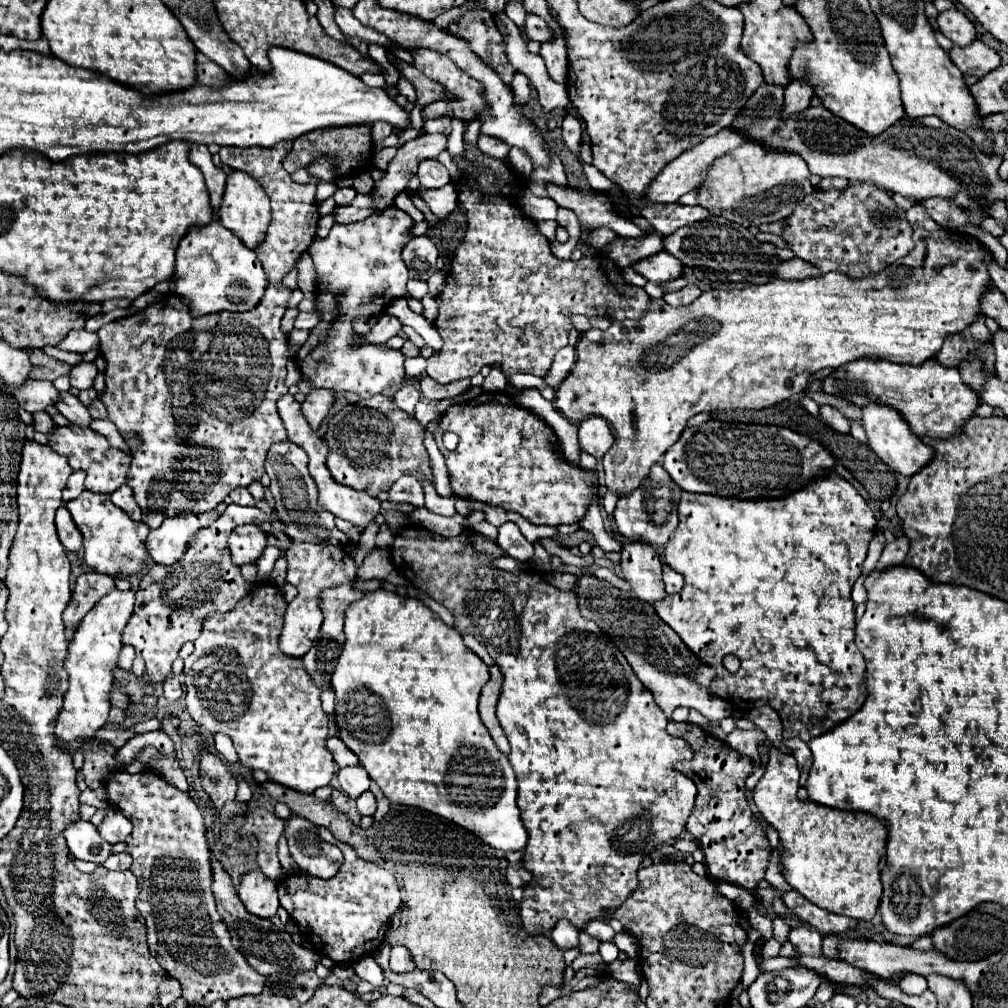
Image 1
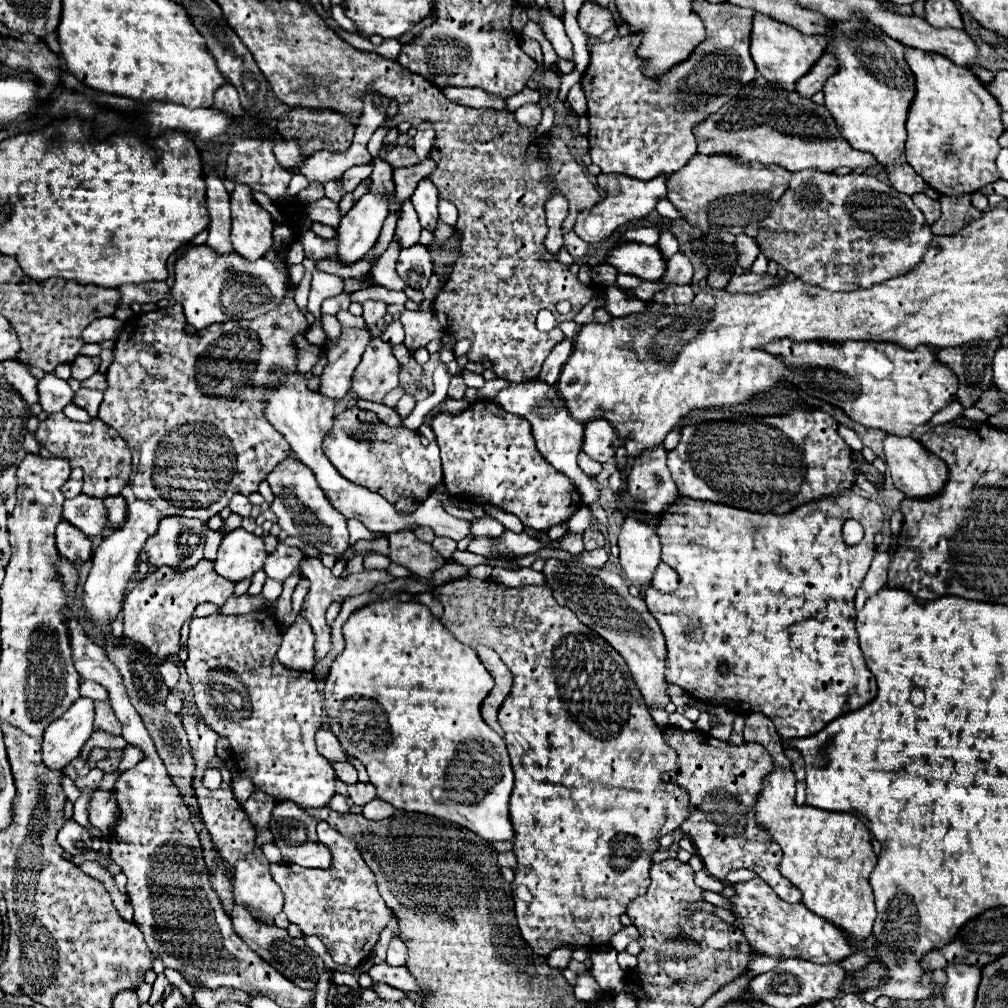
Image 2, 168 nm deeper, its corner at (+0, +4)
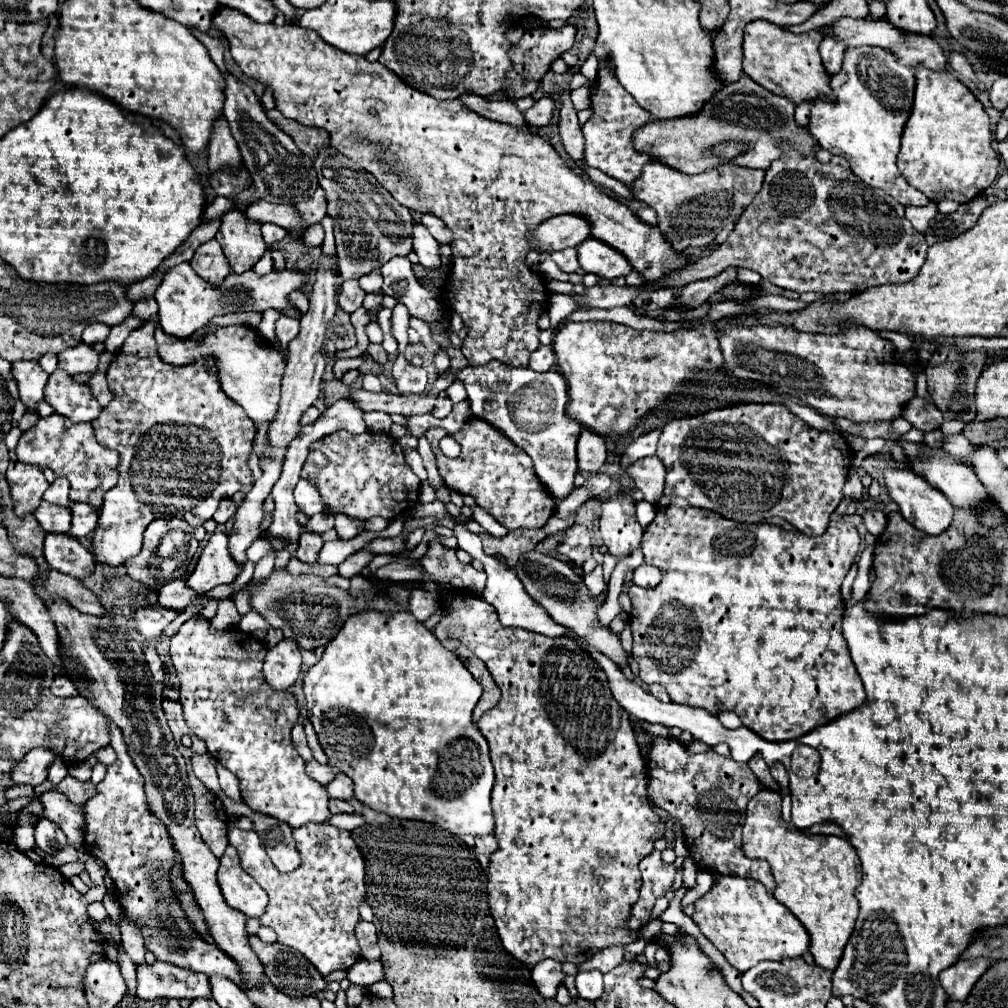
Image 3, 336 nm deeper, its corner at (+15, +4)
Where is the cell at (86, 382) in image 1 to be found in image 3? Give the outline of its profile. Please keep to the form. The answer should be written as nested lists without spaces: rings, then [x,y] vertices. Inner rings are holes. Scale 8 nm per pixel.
[[[80,342],[78,346],[68,348],[58,354],[58,368],[66,370],[70,374],[94,372],[98,366],[98,358],[100,358],[100,354],[92,346]]]

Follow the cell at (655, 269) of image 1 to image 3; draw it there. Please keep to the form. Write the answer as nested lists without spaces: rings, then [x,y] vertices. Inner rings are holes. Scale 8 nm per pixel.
[[[594,238],[584,240],[584,244],[578,244],[576,254],[578,254],[578,264],[584,272],[596,274],[606,280],[628,276],[632,272],[630,262],[618,250],[612,250],[608,244]]]

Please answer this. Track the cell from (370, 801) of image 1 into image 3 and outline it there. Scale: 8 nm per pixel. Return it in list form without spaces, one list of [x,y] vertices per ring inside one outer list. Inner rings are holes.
[[[342,772],[336,774],[336,778],[326,784],[326,792],[330,798],[340,798],[340,800],[350,800],[354,796],[354,784],[348,776],[344,776]]]

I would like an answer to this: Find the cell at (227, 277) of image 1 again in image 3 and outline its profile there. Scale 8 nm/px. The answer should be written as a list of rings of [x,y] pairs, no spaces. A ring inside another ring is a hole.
[[[188,262],[170,268],[164,274],[162,284],[156,288],[156,302],[158,302],[158,316],[160,326],[166,334],[176,338],[190,338],[196,330],[206,326],[214,316],[228,314],[228,312],[264,312],[268,308],[292,308],[288,302],[288,294],[294,290],[302,290],[308,284],[308,274],[300,270],[282,270],[270,272],[266,276],[256,276],[254,270],[244,274],[230,274],[220,288],[212,288],[206,284]]]

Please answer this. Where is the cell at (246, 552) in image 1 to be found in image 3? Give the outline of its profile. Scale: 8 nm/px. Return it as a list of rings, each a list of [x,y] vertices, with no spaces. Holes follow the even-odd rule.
[[[214,532],[202,550],[198,566],[188,576],[186,586],[198,594],[206,594],[220,584],[232,584],[240,570],[242,566],[236,564],[228,552],[228,536]]]

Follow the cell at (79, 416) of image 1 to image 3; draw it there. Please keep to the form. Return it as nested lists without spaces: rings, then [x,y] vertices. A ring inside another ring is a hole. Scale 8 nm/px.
[[[22,360],[12,364],[12,378],[18,384],[20,400],[26,408],[36,408],[40,400],[44,400],[44,386],[48,382],[48,374],[40,368],[36,360]]]

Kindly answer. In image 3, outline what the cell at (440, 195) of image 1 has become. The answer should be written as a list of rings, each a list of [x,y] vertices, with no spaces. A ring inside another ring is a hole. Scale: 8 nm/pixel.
[[[424,214],[424,216],[420,218],[420,222],[428,228],[428,232],[432,234],[432,238],[434,238],[438,244],[452,244],[452,230],[446,228],[436,216]]]

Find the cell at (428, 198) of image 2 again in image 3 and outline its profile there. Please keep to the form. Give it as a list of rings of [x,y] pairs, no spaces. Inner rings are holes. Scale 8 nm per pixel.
[[[416,222],[412,236],[414,236],[414,252],[418,254],[420,264],[426,270],[436,270],[440,266],[440,246],[438,246],[438,242],[432,240],[430,232],[420,222]]]

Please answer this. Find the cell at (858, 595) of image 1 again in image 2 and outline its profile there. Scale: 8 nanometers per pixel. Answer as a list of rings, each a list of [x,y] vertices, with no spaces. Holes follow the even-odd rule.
[[[877,552],[873,562],[871,562],[871,568],[867,572],[867,576],[863,578],[863,584],[861,588],[873,596],[875,592],[879,592],[885,584],[887,584],[887,570],[889,570],[889,564],[891,564],[891,554],[889,552]]]

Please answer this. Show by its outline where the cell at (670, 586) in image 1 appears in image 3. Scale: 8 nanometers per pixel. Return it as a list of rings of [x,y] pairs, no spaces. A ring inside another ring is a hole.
[[[642,564],[634,570],[634,584],[640,588],[654,588],[660,582],[660,578],[662,578],[660,570],[648,564]]]

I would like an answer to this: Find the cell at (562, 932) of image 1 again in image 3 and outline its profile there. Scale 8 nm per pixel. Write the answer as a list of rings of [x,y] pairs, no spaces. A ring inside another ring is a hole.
[[[542,960],[540,964],[536,964],[530,972],[530,978],[536,986],[536,990],[540,992],[542,998],[554,998],[558,988],[564,984],[566,974],[562,972],[562,964],[558,960]]]

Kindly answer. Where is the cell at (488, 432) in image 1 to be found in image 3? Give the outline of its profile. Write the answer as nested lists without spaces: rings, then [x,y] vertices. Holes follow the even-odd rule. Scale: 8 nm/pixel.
[[[468,420],[452,438],[462,446],[458,458],[448,458],[440,452],[438,442],[448,436],[444,428],[430,428],[426,438],[436,454],[440,476],[444,484],[460,494],[468,494],[476,500],[480,508],[484,508],[492,518],[496,518],[508,530],[516,528],[542,528],[554,512],[554,498],[548,494],[536,474],[532,472],[532,460],[516,444],[512,444],[506,436],[502,436],[494,426],[484,420]]]

